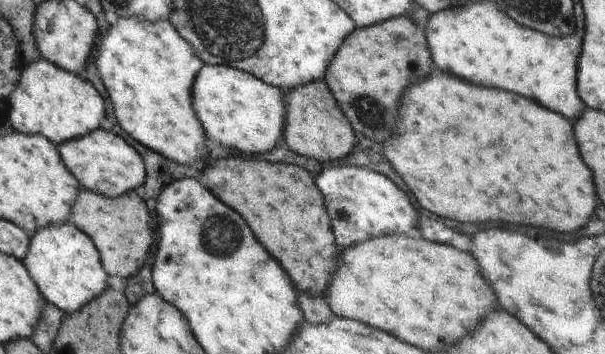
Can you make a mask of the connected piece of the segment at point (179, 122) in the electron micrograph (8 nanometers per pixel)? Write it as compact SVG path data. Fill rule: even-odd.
M121 17L117 24L111 22L109 30L102 36L95 63L119 125L134 140L179 165L192 165L198 160L211 159L206 147L208 138L192 104L193 84L204 64L192 45L178 34L169 20L164 19L152 23L144 18Z

